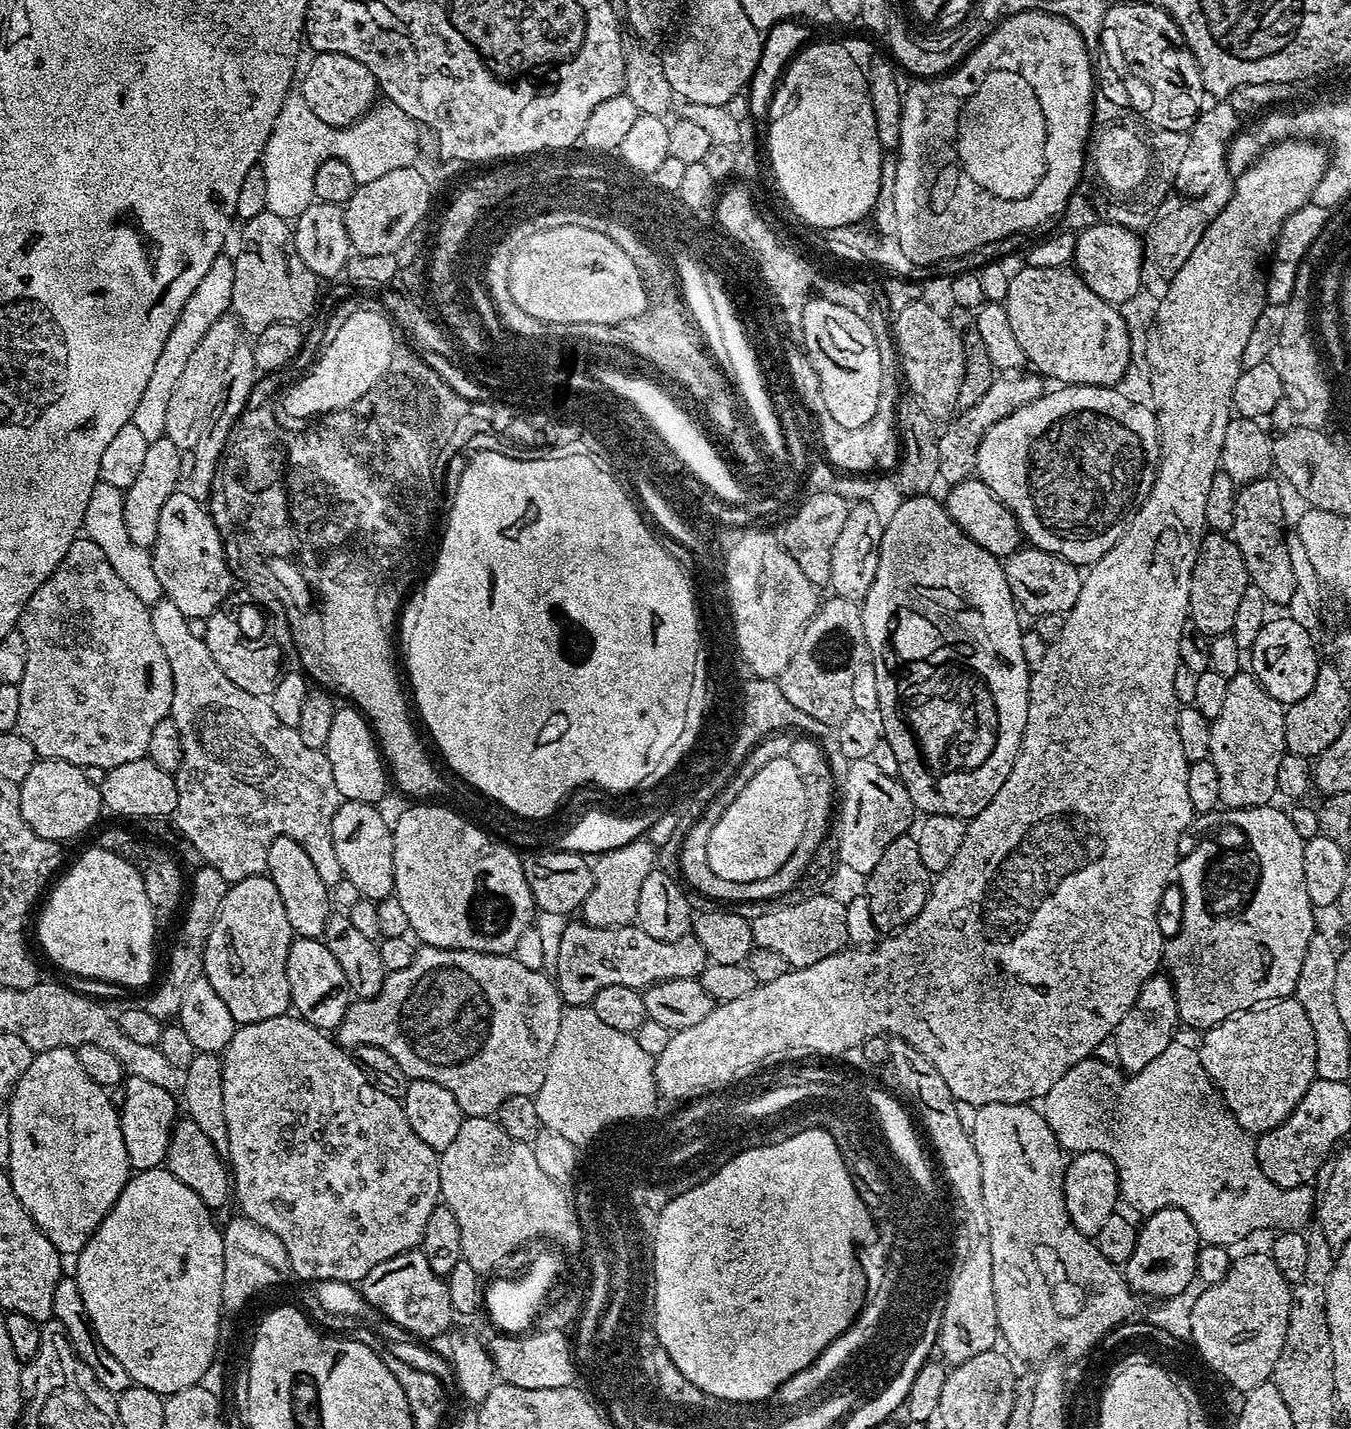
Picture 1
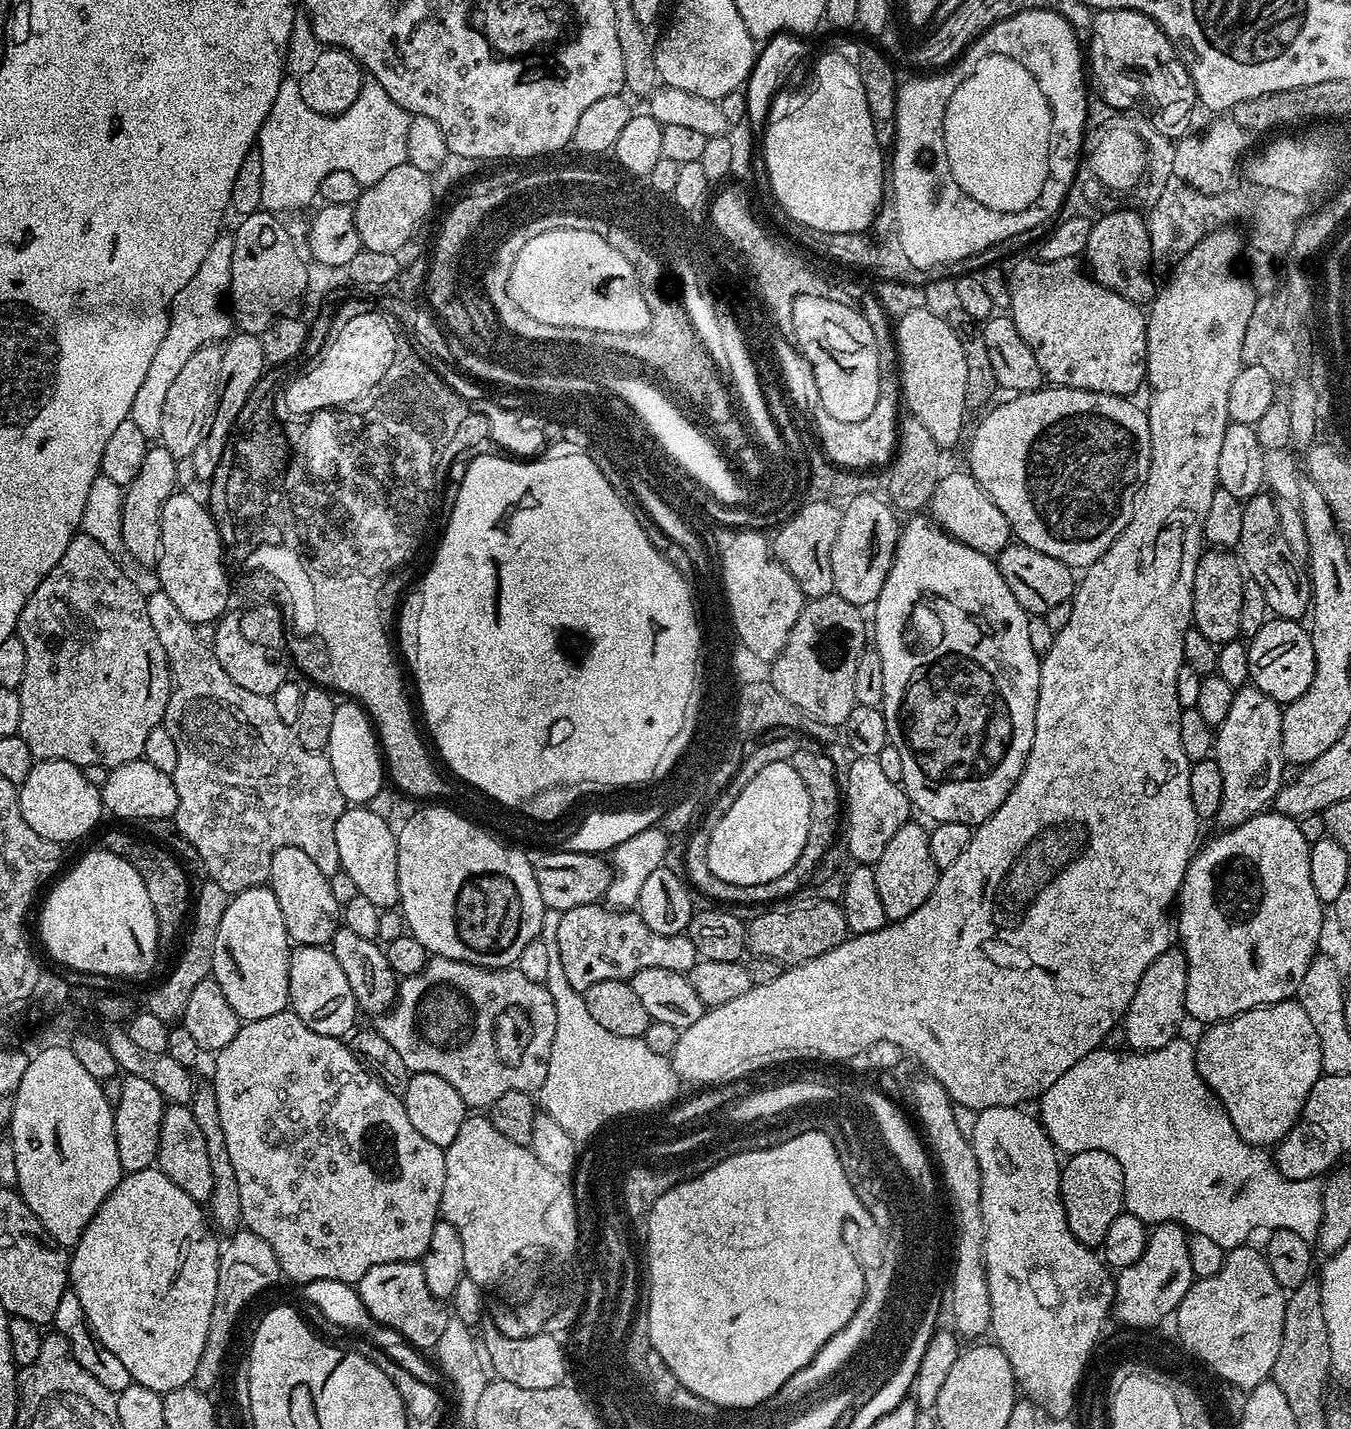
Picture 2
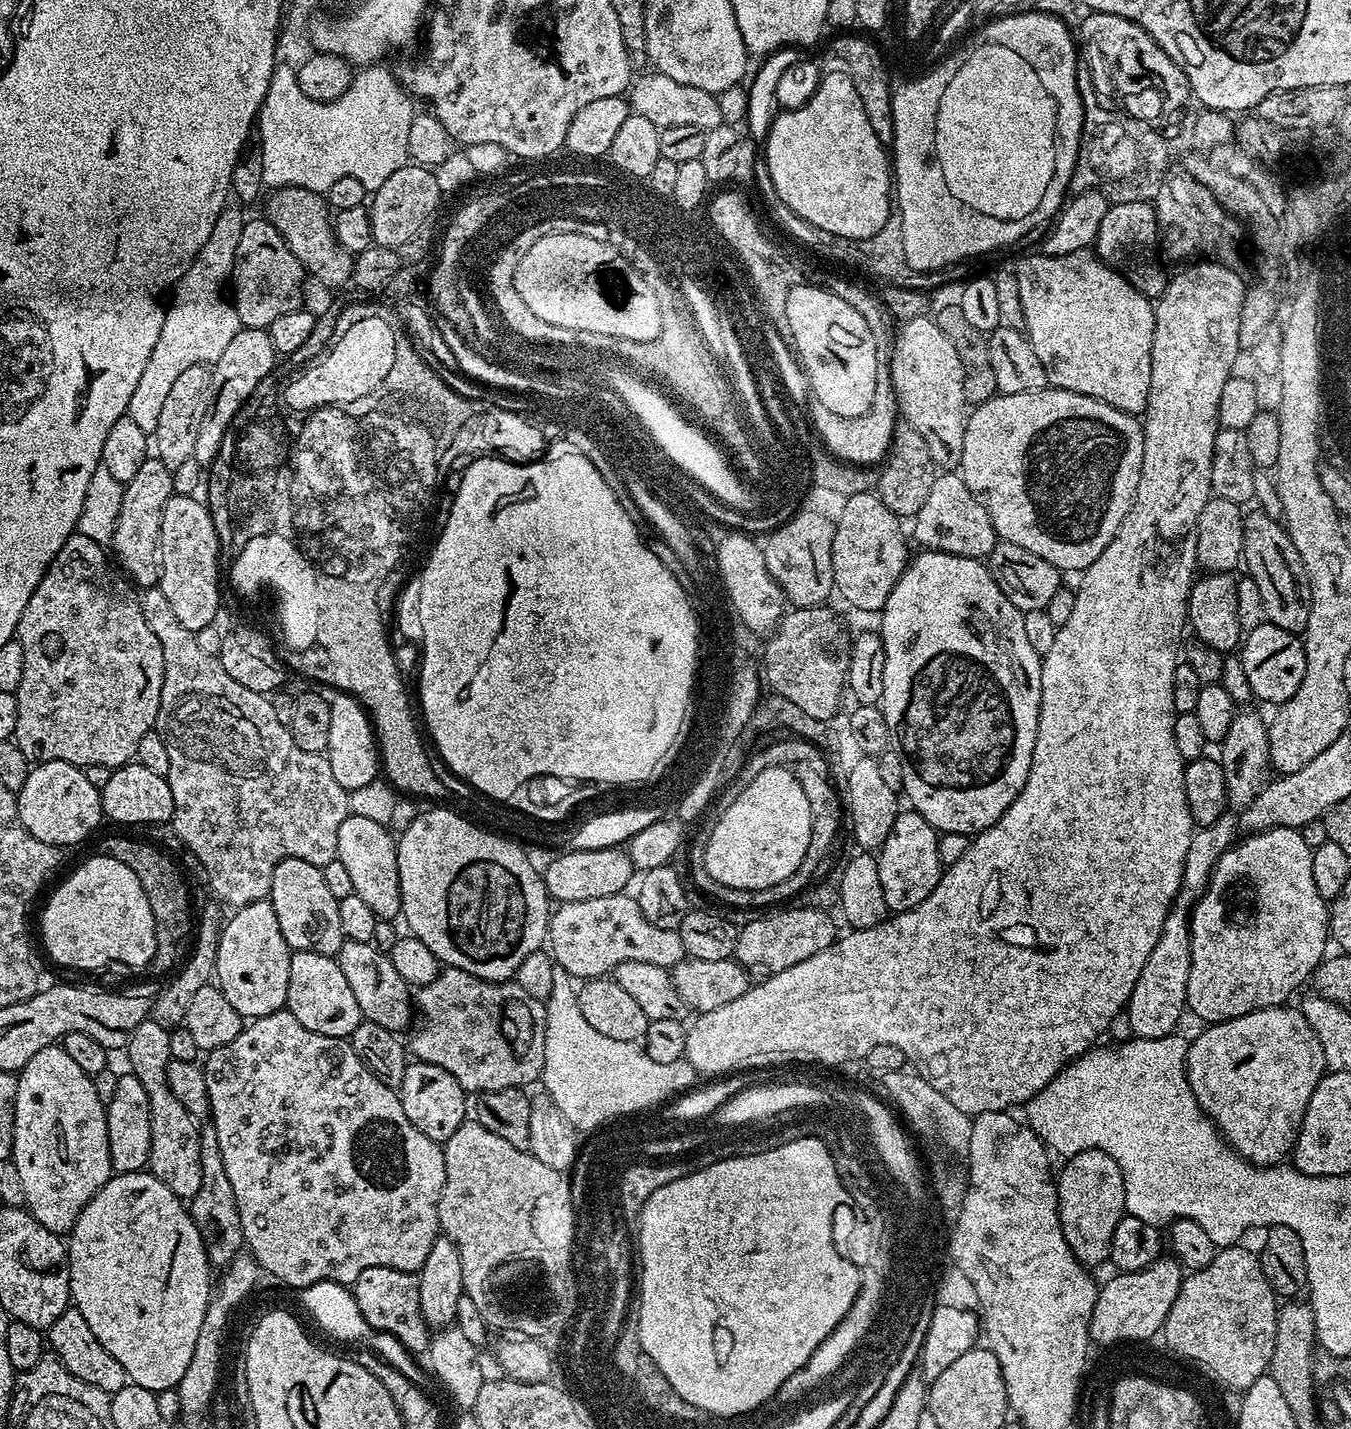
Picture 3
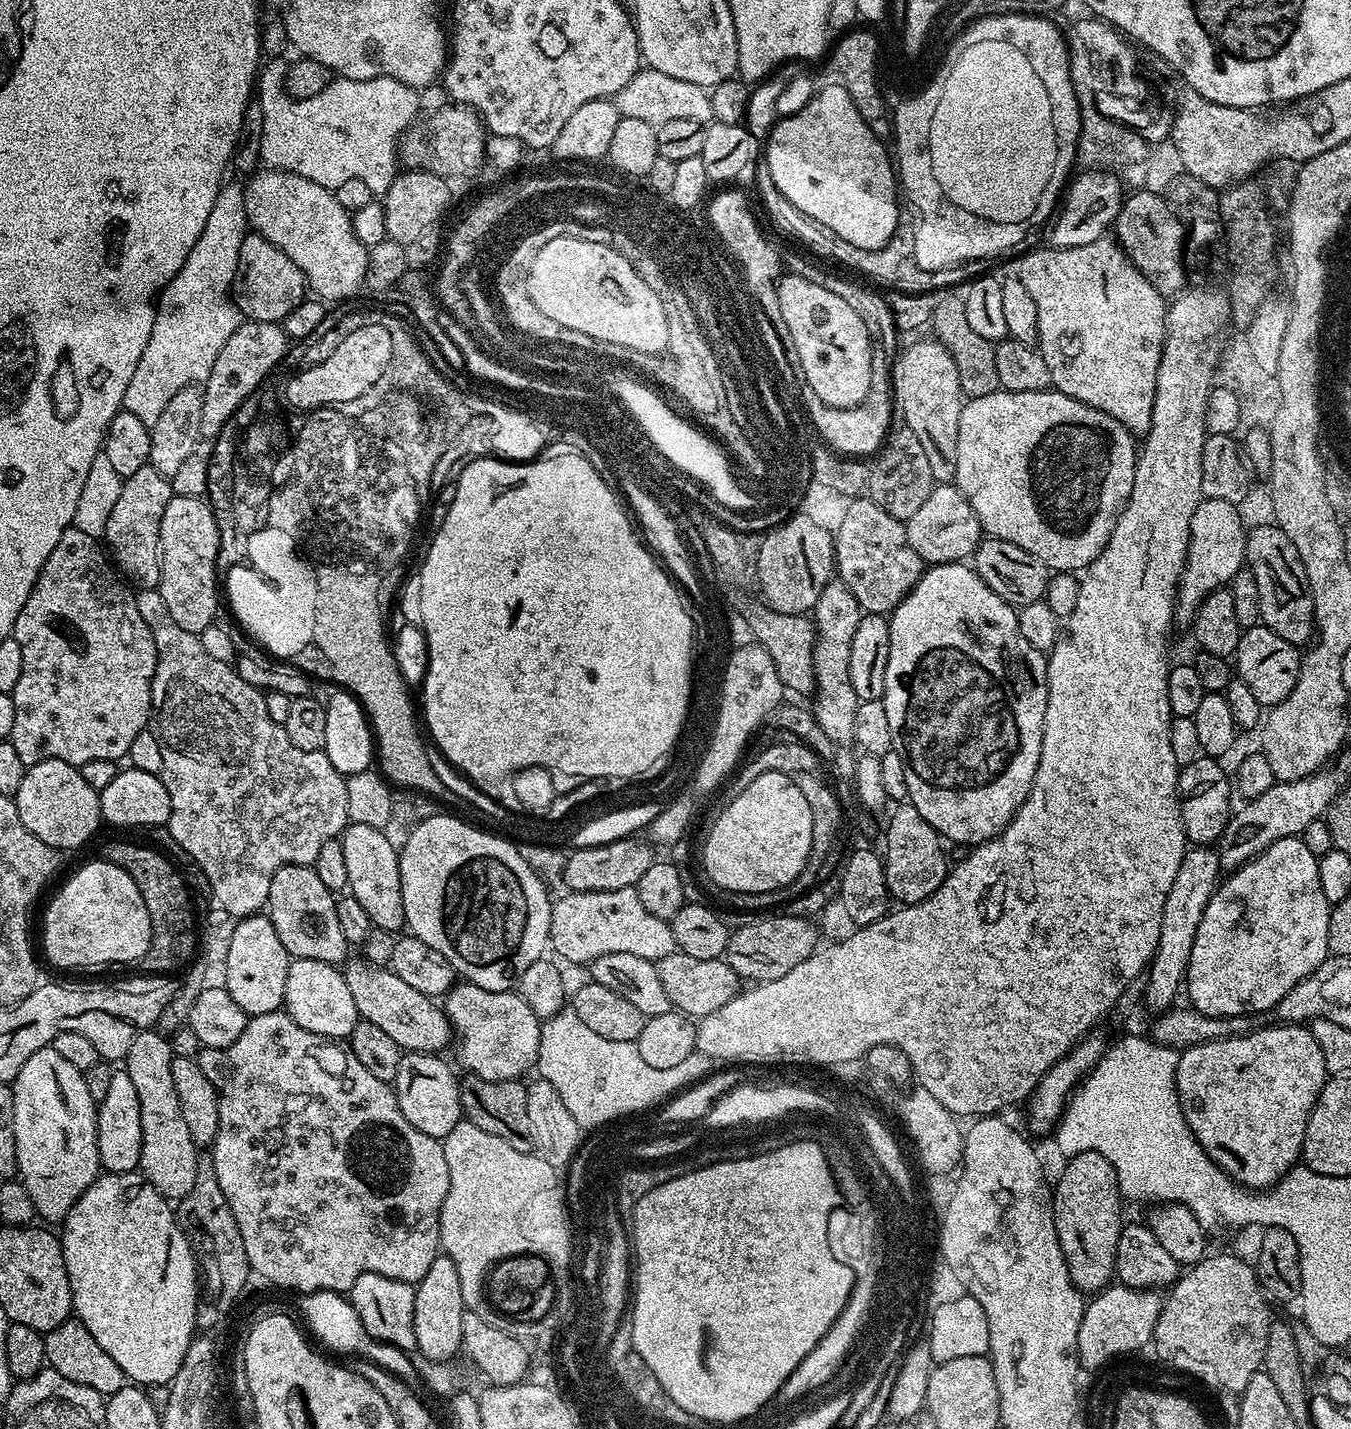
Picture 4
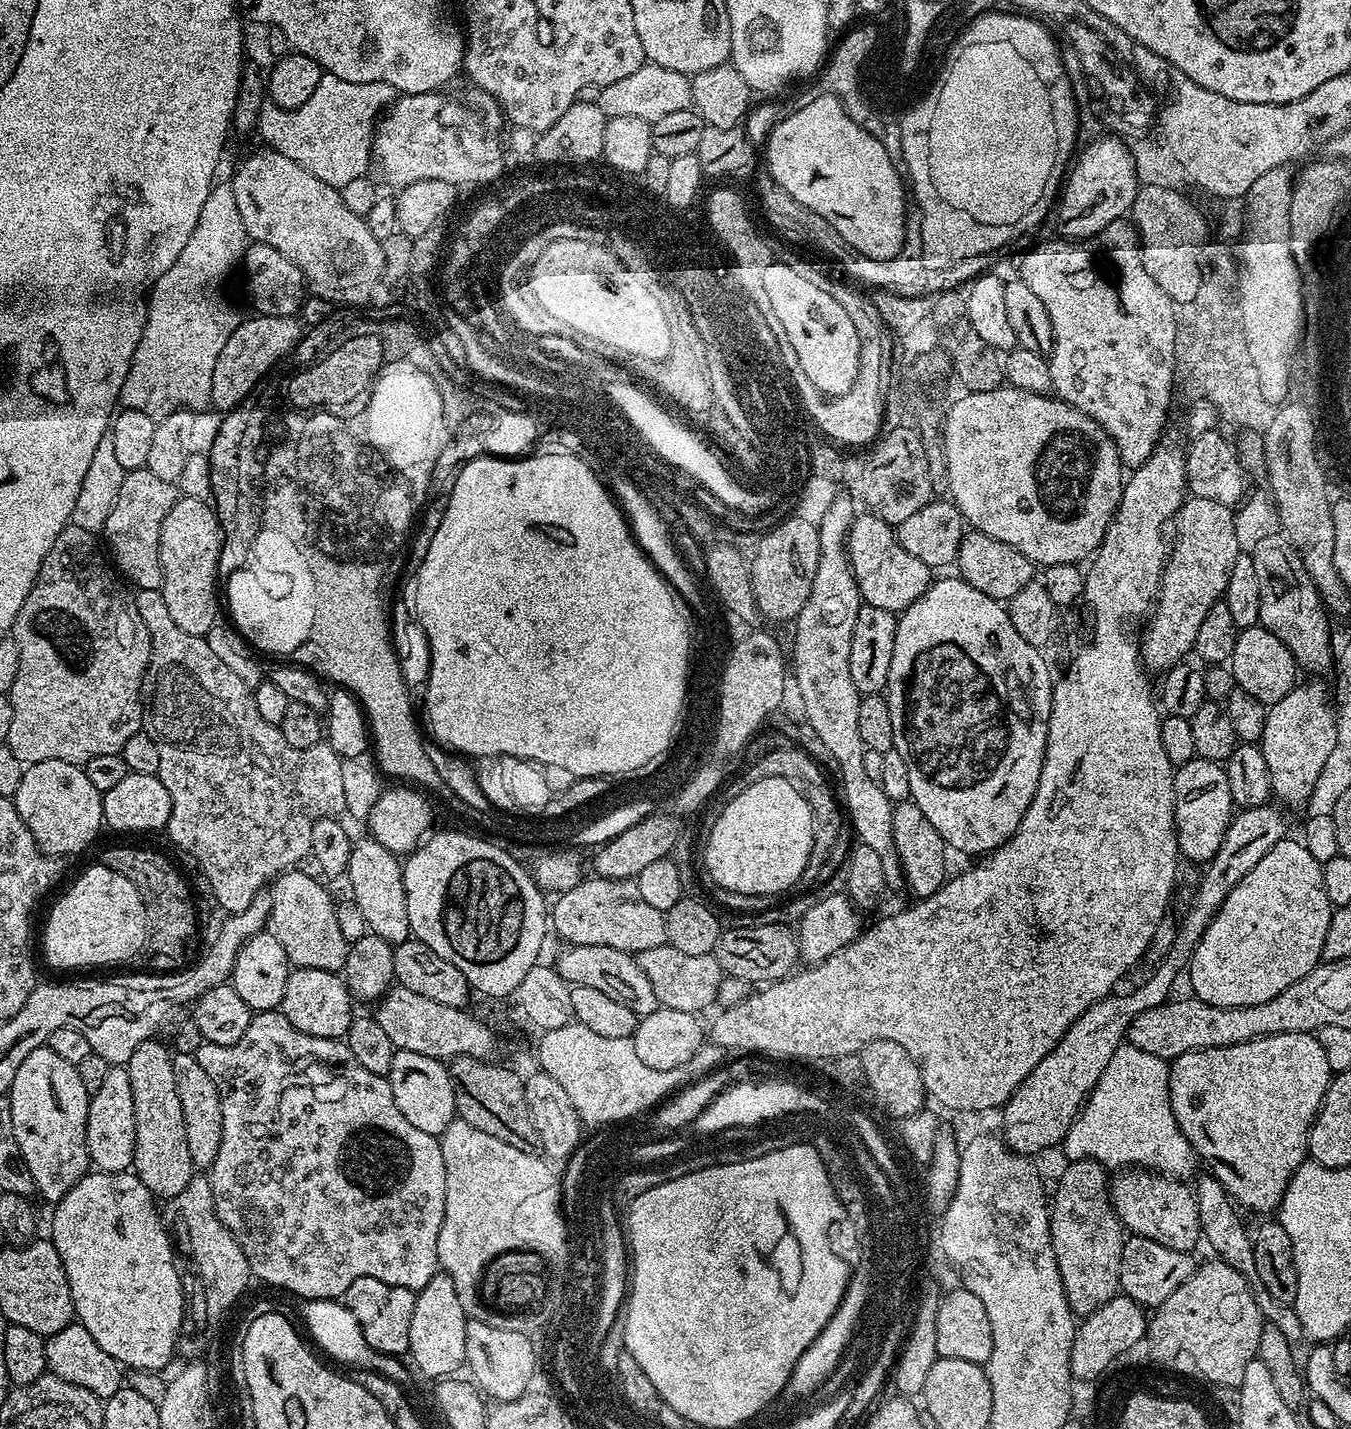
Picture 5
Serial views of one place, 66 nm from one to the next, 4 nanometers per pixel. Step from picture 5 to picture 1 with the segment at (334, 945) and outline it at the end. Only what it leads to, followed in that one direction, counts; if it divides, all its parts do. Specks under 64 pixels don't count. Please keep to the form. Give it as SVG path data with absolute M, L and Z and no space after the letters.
M283 836L270 842L266 862L268 863L266 875L272 879L274 886L278 886L278 895L282 898L282 907L286 909L286 918L293 933L297 937L323 937L326 922L332 917L334 905L330 889L326 886L326 882L322 882L314 862L310 862L310 854L306 854L306 850L302 850L302 846L294 842L294 838Z

